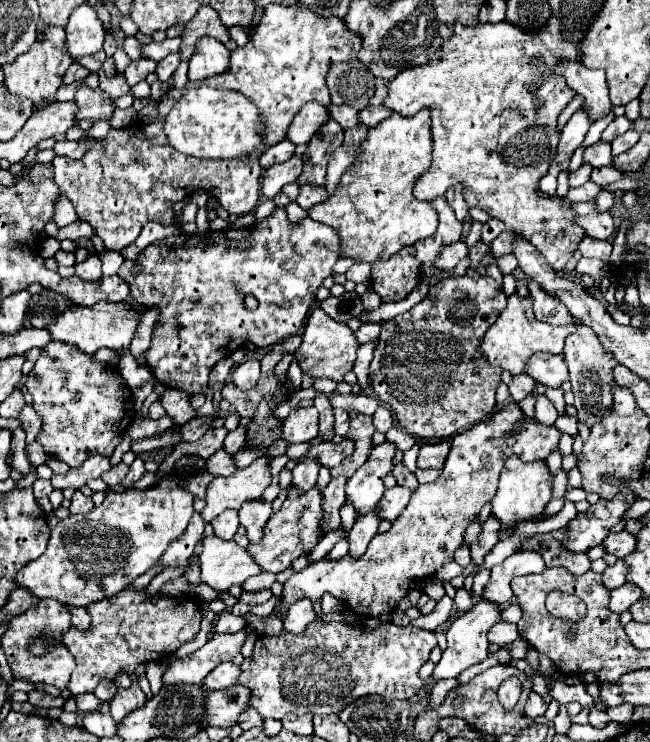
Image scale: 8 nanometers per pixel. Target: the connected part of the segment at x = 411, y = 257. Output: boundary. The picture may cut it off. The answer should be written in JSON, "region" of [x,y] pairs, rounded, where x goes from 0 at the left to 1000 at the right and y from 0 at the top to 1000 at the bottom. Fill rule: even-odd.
{"region":[[[635,332],[620,334],[598,350],[580,350],[571,356],[571,388],[592,404],[611,407],[632,396],[648,380],[648,353],[642,350]]]}

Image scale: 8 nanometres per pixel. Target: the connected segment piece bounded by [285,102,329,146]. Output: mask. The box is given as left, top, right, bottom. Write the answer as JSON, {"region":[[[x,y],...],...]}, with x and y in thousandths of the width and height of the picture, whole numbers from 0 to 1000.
{"region":[[[475,137],[457,151],[438,186],[445,191],[451,191],[454,197],[472,194],[482,186],[482,181],[503,164],[503,159],[506,159],[503,143],[488,140],[488,137]]]}

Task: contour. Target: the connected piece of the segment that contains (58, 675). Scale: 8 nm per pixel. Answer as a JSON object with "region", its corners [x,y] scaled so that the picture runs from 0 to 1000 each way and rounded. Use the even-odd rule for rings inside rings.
{"region":[[[57,809],[57,814],[51,819],[45,819],[42,825],[35,825],[32,830],[23,830],[8,854],[5,854],[5,879],[11,884],[11,892],[20,903],[23,916],[42,916],[42,919],[66,919],[66,922],[82,922],[91,930],[100,930],[106,922],[106,911],[115,900],[115,889],[106,881],[106,876],[100,876],[94,868],[82,871],[69,884],[48,884],[42,876],[42,868],[48,863],[51,854],[100,854],[109,846],[109,827],[106,819],[88,809]],[[85,844],[85,846],[82,846]]]}

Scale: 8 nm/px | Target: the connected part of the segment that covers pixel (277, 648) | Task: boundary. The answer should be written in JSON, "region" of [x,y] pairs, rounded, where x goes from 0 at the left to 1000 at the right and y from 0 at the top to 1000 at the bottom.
{"region":[[[522,838],[475,841],[469,857],[451,852],[432,852],[429,857],[398,857],[386,887],[371,895],[368,922],[389,933],[383,951],[392,954],[405,968],[429,970],[435,962],[522,962],[534,949],[546,946],[562,935],[580,935],[598,943],[623,943],[645,933],[651,925],[645,900],[660,889],[660,879],[672,871],[666,852],[645,849],[635,844],[583,841],[580,846],[558,846]]]}

